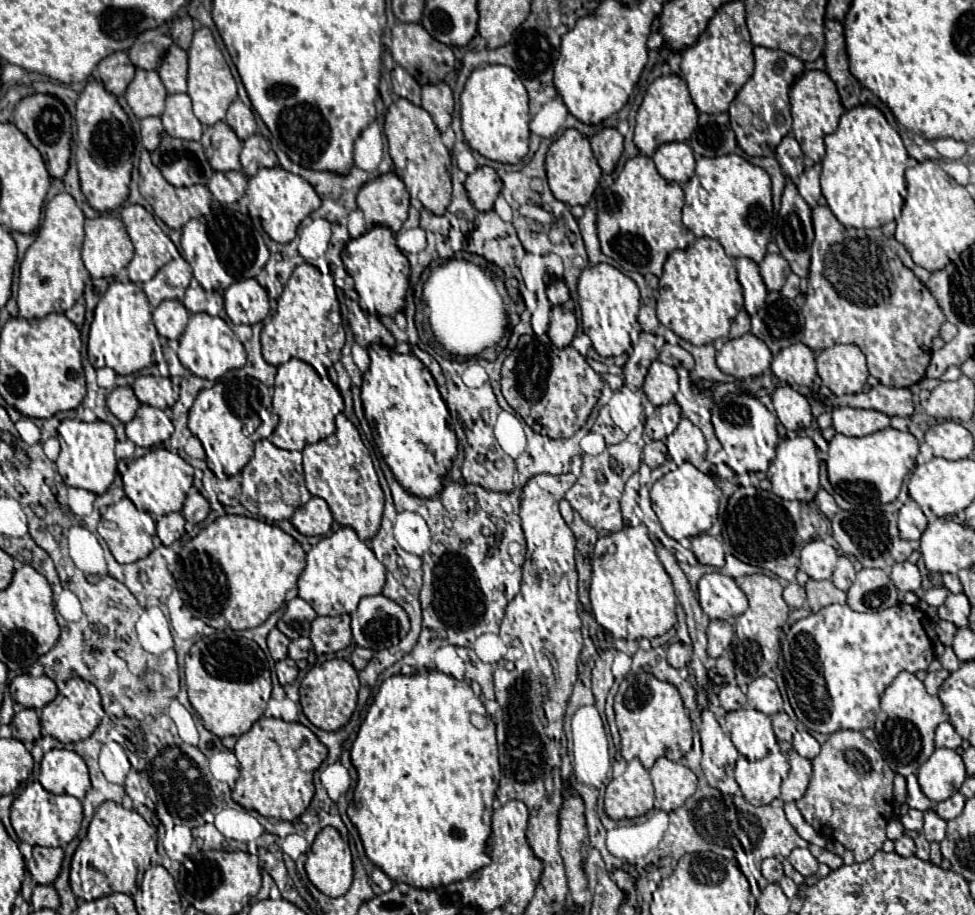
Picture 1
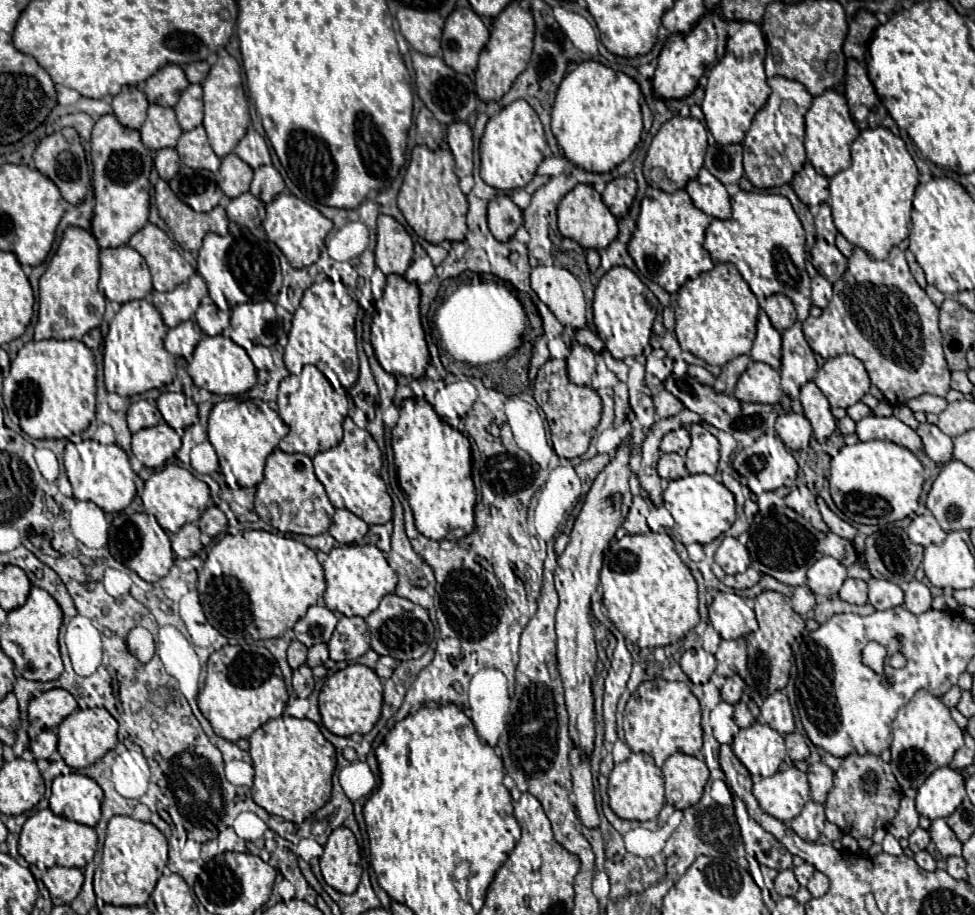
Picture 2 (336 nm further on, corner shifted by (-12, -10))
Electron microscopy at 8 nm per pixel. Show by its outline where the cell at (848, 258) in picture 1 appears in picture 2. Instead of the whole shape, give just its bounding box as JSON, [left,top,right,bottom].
[802,246,950,406]

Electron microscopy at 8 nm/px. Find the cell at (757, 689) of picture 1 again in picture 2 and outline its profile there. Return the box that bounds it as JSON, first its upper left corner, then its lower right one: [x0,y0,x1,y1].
[760,690,794,736]

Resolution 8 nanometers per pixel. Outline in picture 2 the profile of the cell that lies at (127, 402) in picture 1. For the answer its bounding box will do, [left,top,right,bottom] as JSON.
[128,400,162,432]

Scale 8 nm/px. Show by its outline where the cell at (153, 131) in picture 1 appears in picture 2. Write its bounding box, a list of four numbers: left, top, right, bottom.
[154,148,180,180]

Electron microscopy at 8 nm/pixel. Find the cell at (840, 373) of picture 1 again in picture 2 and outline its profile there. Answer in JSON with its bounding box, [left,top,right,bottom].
[814,354,870,408]

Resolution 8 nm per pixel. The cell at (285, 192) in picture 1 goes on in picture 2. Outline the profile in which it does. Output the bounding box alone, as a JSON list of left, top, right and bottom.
[264,192,332,268]

